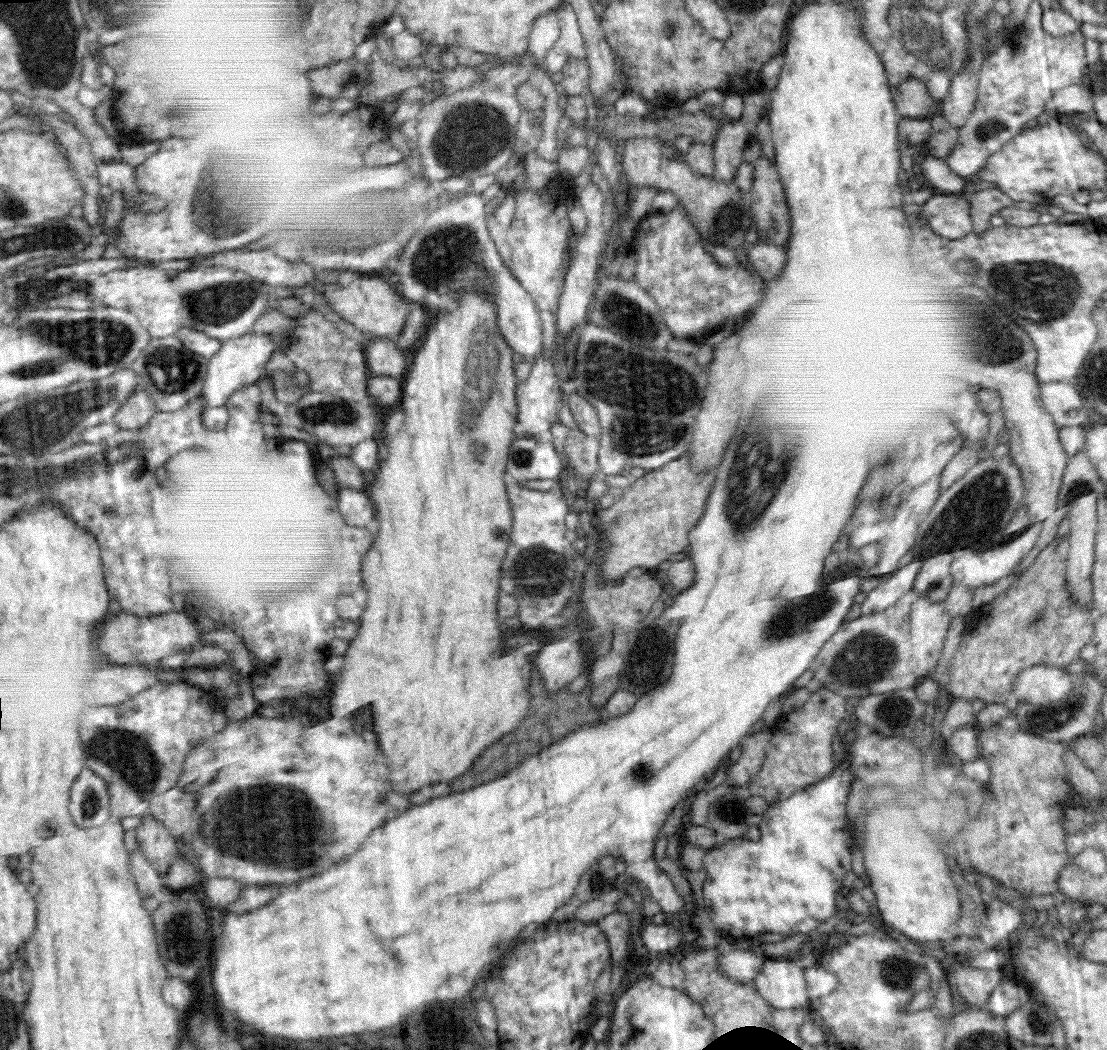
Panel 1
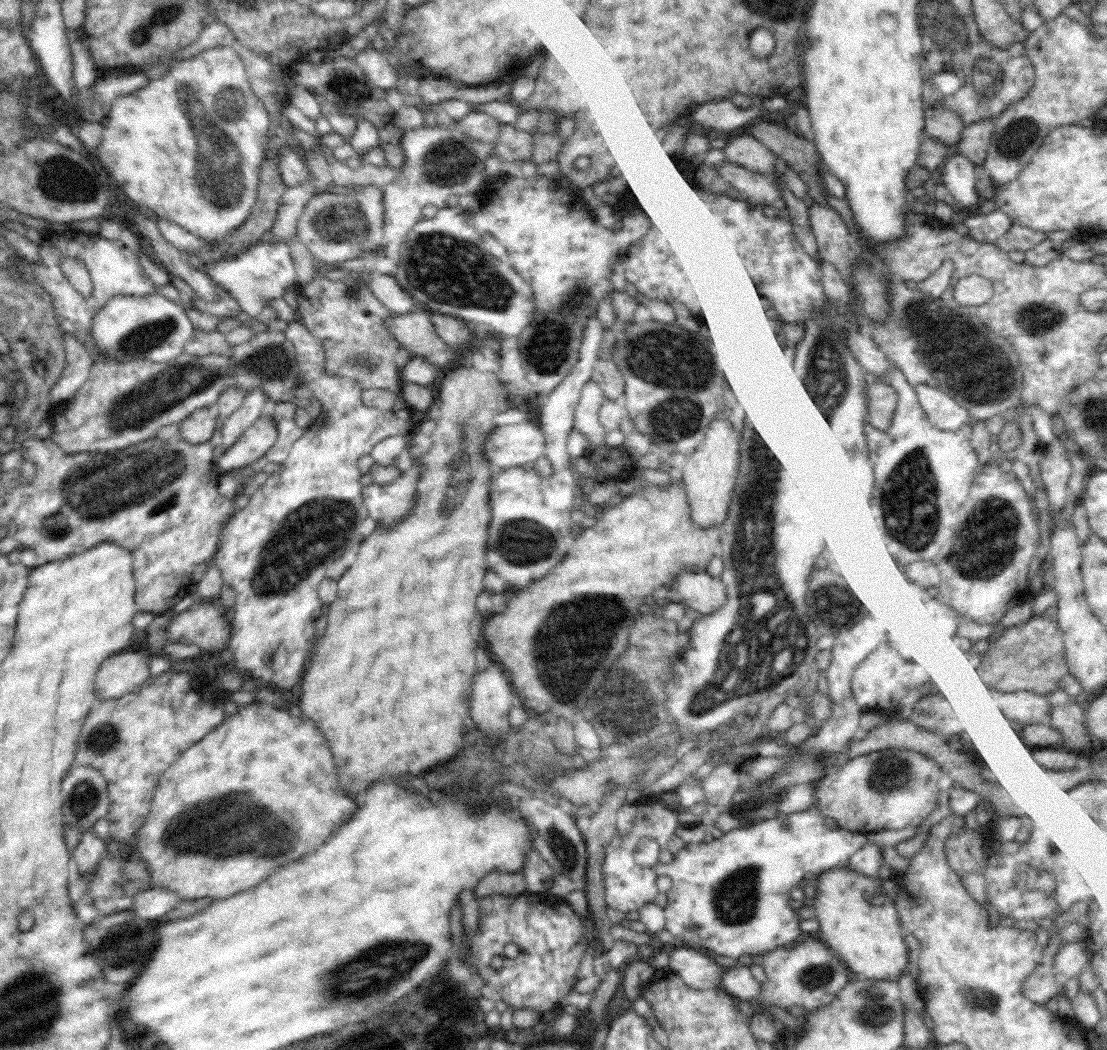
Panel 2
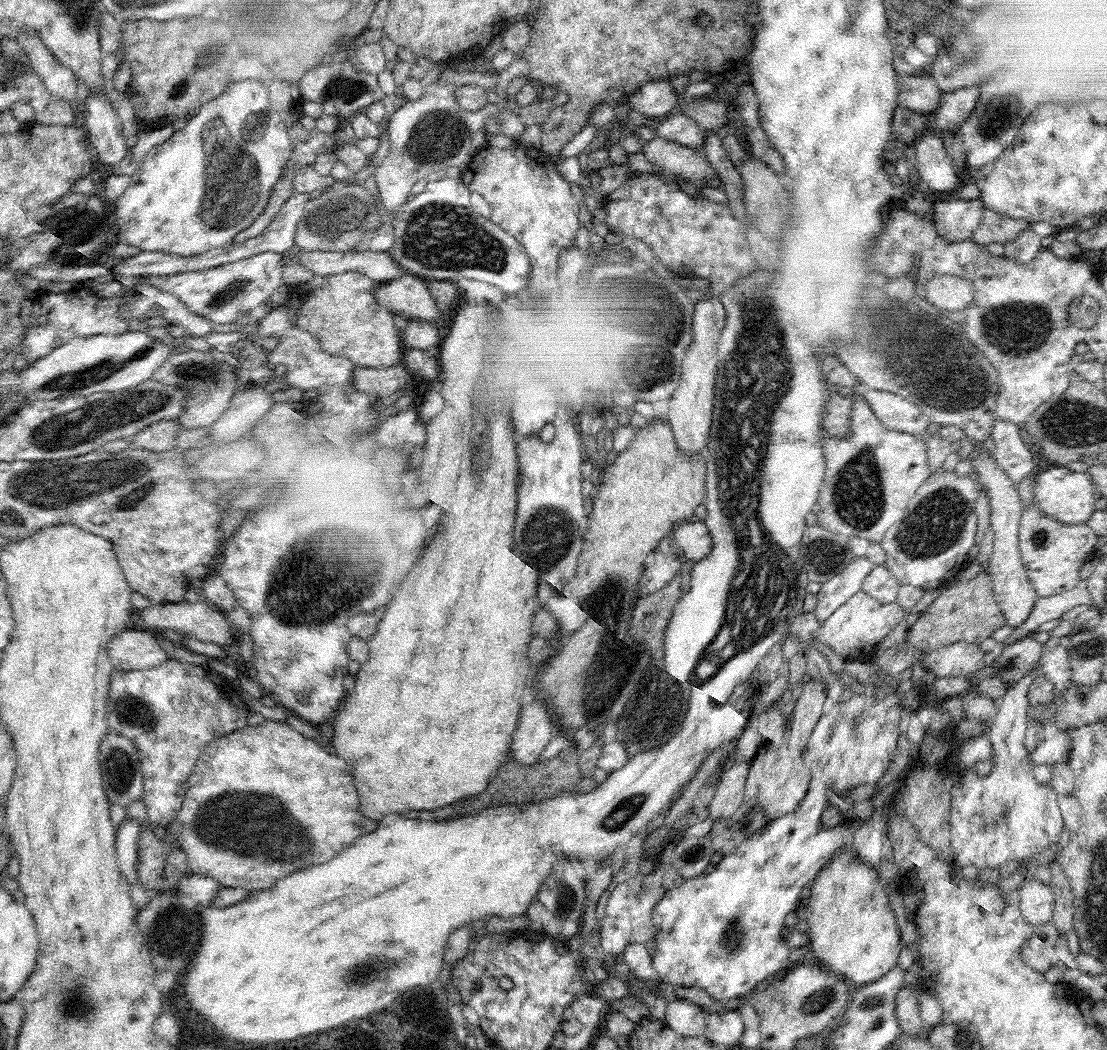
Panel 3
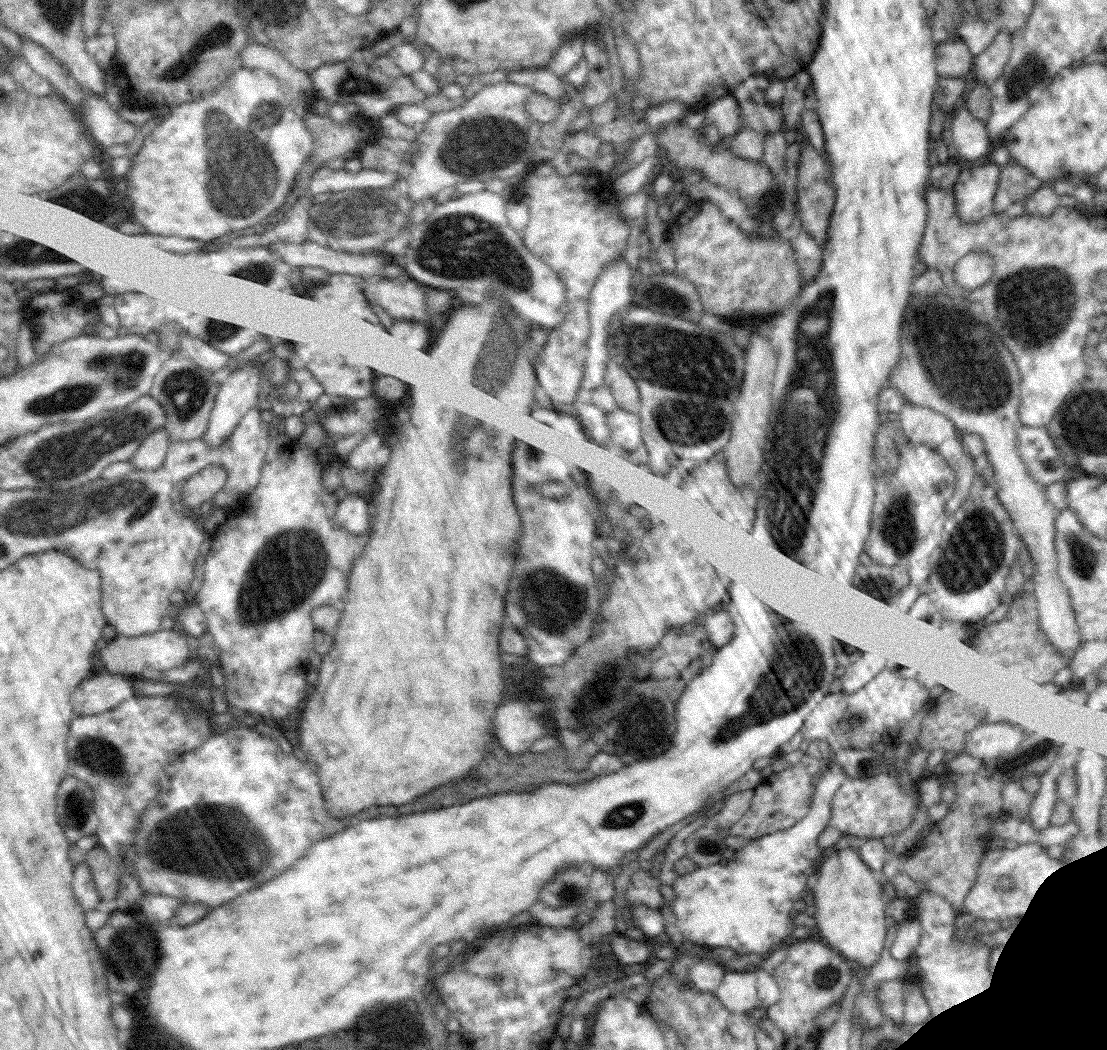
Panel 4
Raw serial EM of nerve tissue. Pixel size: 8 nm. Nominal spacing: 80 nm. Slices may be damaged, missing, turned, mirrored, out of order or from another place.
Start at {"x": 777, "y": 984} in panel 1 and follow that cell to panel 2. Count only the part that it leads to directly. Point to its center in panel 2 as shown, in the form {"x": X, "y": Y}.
{"x": 740, "y": 983}

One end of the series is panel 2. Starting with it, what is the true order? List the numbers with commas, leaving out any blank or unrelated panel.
2, 3, 4, 1

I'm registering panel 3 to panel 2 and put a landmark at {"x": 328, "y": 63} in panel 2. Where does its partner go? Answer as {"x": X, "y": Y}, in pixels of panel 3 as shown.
{"x": 334, "y": 63}

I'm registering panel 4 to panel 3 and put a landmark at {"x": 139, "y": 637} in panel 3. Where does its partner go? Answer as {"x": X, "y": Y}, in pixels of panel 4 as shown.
{"x": 103, "y": 675}

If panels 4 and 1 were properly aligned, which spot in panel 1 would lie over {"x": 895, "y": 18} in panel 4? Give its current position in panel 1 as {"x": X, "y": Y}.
{"x": 851, "y": 55}

